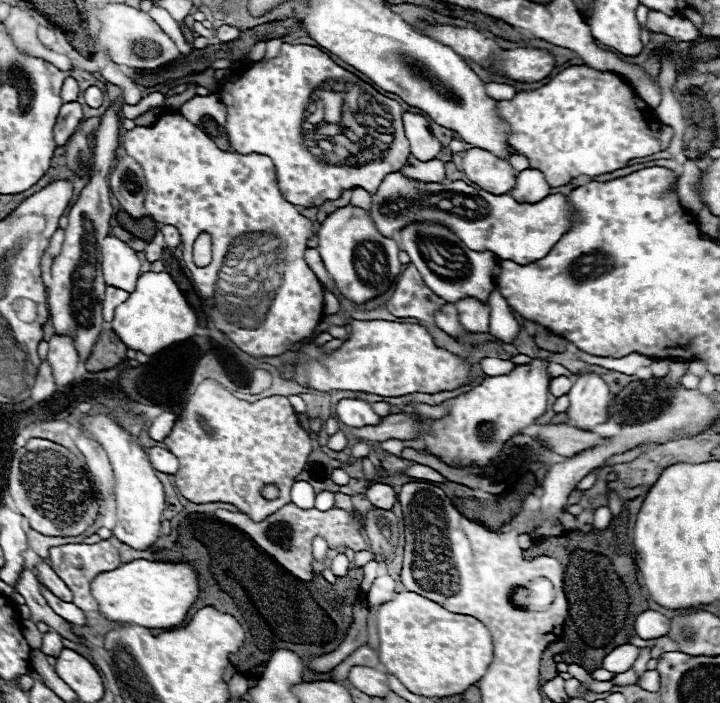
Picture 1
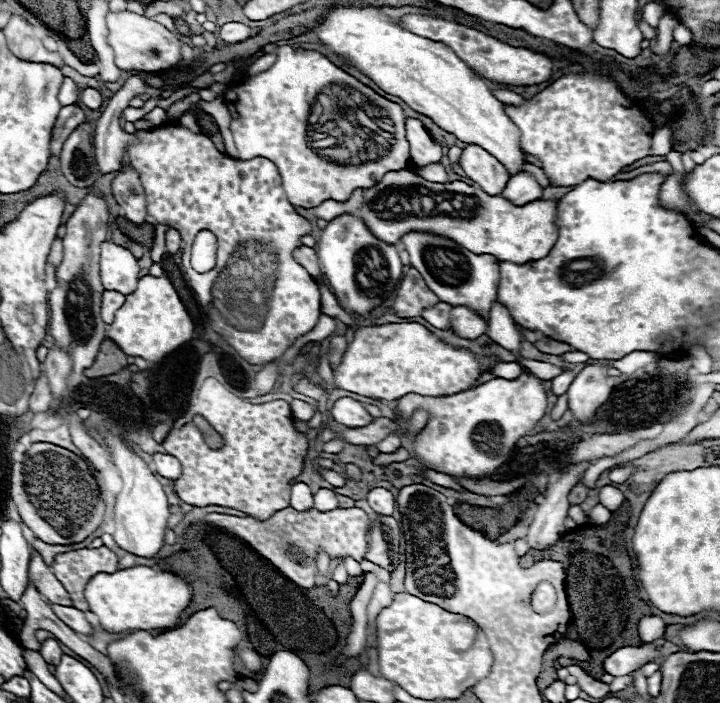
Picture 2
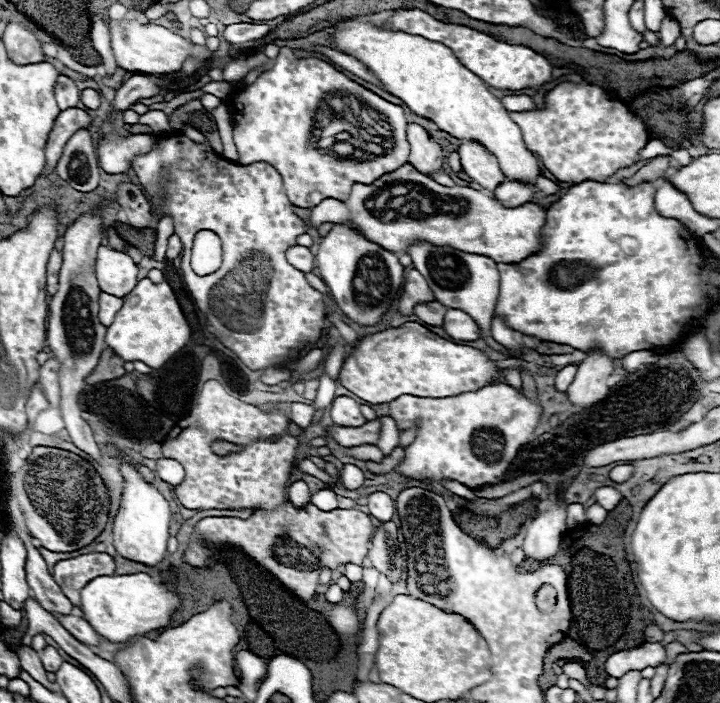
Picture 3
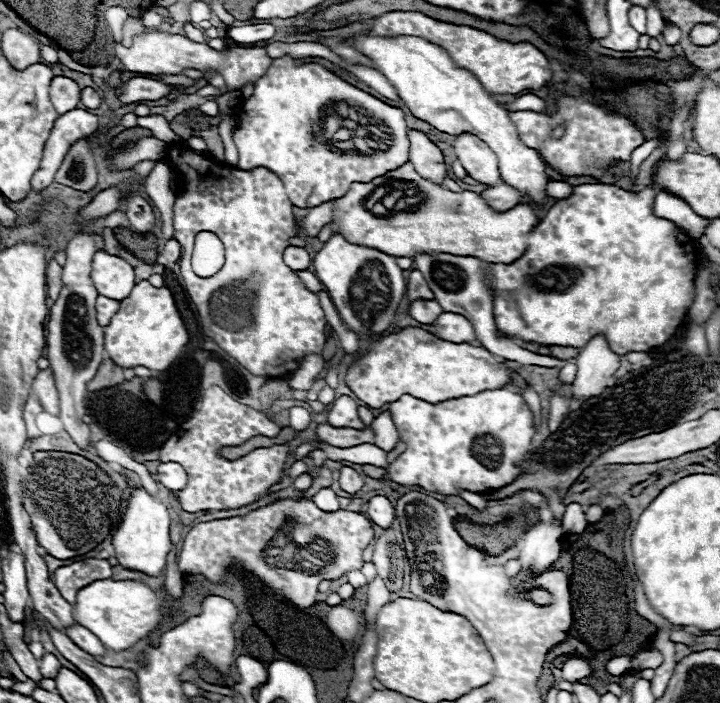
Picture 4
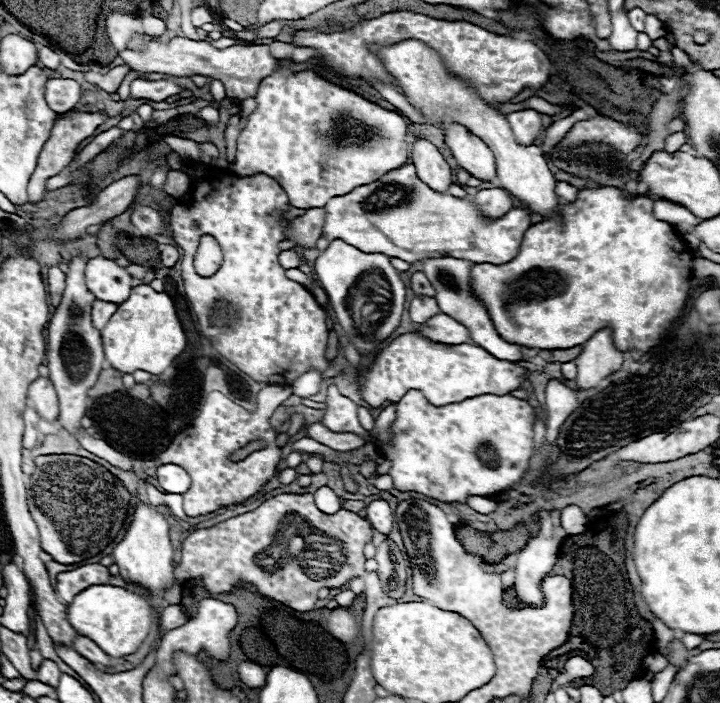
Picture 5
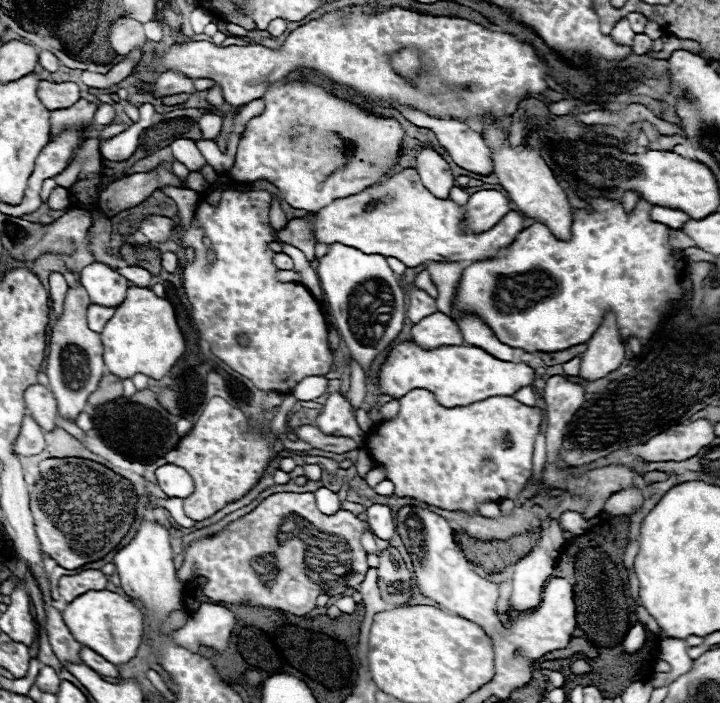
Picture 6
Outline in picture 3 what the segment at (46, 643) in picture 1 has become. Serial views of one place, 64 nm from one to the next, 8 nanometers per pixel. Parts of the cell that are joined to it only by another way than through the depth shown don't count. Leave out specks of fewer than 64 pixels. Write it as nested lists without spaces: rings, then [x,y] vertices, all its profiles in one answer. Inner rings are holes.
[[[46,646],[46,648],[40,650],[38,654],[40,654],[40,660],[42,660],[42,664],[44,664],[44,668],[46,668],[48,672],[56,672],[56,670],[60,668],[60,664],[62,664],[62,656],[60,656],[58,648],[54,648],[54,646]]]

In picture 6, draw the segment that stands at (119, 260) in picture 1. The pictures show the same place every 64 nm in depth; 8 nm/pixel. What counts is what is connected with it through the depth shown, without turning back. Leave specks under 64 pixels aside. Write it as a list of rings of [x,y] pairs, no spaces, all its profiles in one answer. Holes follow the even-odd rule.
[[[92,262],[80,272],[80,282],[86,288],[92,304],[102,304],[102,306],[118,306],[126,298],[126,288],[128,280],[118,274],[114,268],[102,264],[102,262]]]

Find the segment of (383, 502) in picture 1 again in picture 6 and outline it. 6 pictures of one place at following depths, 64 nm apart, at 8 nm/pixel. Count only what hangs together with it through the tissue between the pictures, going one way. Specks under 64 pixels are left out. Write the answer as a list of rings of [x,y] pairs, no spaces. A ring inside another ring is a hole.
[[[372,504],[368,510],[368,526],[370,530],[382,538],[382,540],[390,540],[394,534],[394,516],[392,510],[386,504]]]

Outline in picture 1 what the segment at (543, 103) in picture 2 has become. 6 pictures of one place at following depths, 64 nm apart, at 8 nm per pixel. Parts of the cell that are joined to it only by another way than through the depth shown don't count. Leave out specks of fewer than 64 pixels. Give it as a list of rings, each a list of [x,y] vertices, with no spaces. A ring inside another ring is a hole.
[[[570,66],[552,78],[548,86],[536,90],[518,90],[512,100],[498,100],[496,112],[512,128],[508,136],[510,146],[518,154],[526,156],[532,168],[540,168],[552,186],[568,184],[578,176],[608,174],[628,166],[632,158],[660,152],[660,140],[656,138],[658,132],[652,128],[658,126],[660,130],[660,120],[656,118],[654,110],[634,94],[632,86],[614,72],[598,72],[588,66]]]

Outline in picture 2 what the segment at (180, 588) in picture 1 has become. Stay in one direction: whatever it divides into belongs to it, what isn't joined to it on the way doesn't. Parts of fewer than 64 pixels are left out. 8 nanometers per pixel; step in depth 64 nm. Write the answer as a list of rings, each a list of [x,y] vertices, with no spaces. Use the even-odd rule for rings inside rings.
[[[132,566],[116,570],[112,574],[100,572],[86,584],[86,600],[90,610],[98,616],[102,628],[108,632],[132,632],[132,630],[154,630],[172,628],[178,624],[180,614],[192,600],[190,582],[168,570],[154,570],[150,566]]]

